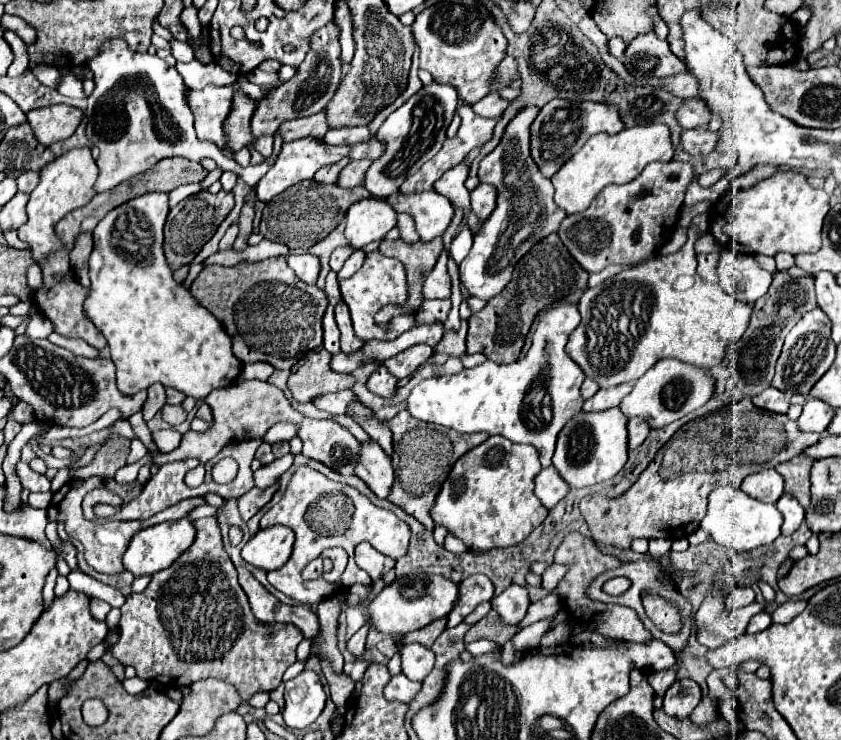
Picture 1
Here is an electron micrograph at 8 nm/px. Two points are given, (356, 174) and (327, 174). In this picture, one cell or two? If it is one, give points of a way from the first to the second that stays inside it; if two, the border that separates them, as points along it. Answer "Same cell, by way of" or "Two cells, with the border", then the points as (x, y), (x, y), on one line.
Two cells, with the border (337, 182), (339, 173), (343, 170), (343, 167), (347, 165), (347, 163), (351, 162), (351, 160)

